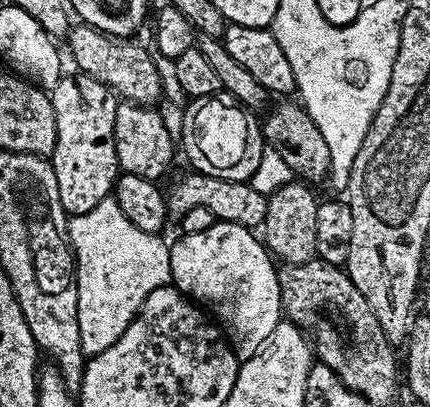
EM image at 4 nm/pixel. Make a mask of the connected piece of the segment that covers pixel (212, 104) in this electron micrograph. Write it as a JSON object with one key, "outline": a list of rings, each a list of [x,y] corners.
{"outline":[[[226,93],[191,99],[188,104],[187,116],[183,119],[181,151],[187,154],[188,161],[195,166],[192,168],[198,174],[225,181],[250,181],[257,165],[261,165],[265,150],[260,120]]]}

